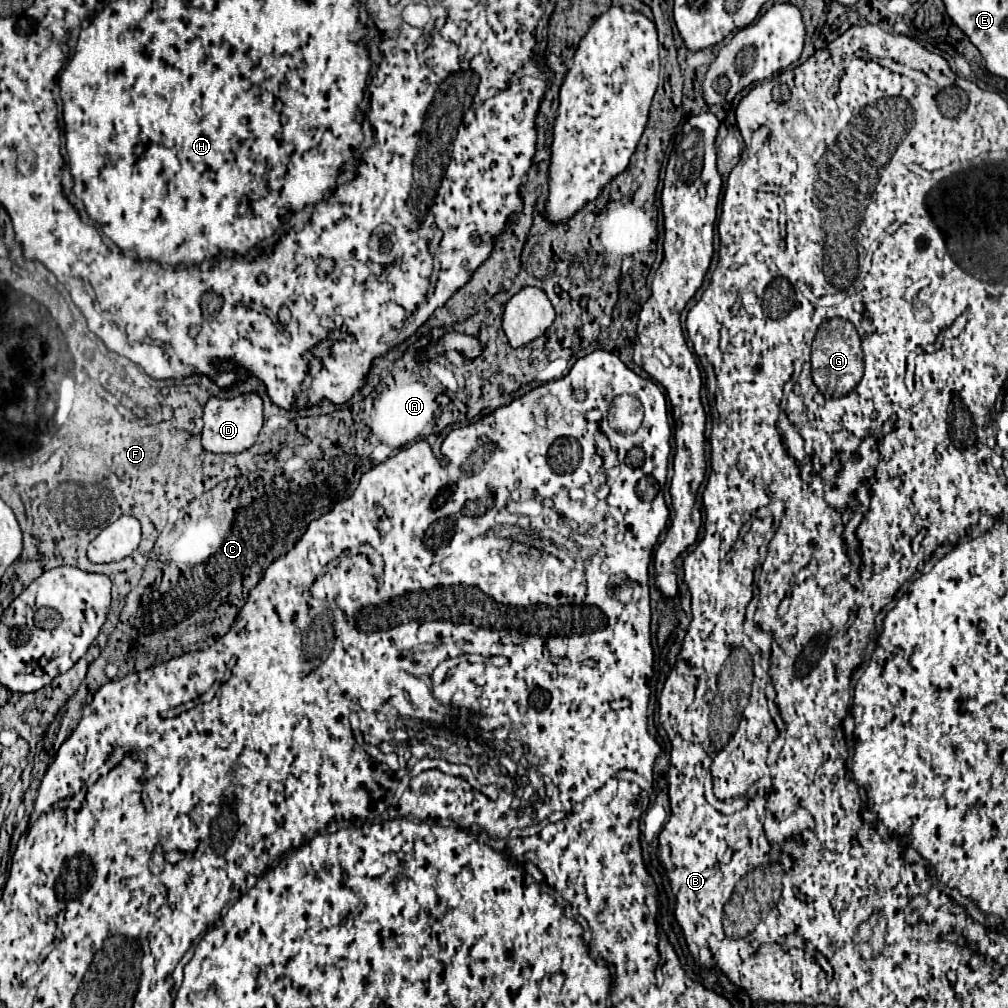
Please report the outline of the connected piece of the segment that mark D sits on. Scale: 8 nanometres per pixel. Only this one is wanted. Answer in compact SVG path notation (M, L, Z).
M210 397L210 401L204 407L204 429L202 429L202 447L210 453L242 453L250 449L256 443L256 437L262 429L262 399L260 397L236 397L236 399L216 399Z

